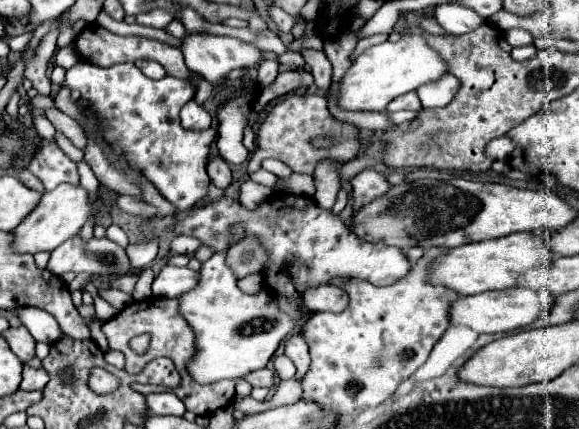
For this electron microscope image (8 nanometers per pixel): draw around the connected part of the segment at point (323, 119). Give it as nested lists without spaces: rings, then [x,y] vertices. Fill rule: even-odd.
[[[292,95],[292,101],[286,101],[283,97],[268,113],[266,121],[262,123],[258,131],[258,149],[252,153],[248,161],[248,173],[254,173],[262,167],[262,161],[268,157],[284,161],[294,173],[306,173],[314,175],[314,169],[320,161],[336,161],[336,163],[346,163],[354,159],[360,151],[358,143],[358,127],[350,123],[340,123],[332,119],[332,115],[326,109],[326,97],[324,95]],[[332,125],[340,125],[346,129],[346,133],[336,133],[332,131]],[[318,135],[330,135],[336,139],[336,145],[332,149],[314,149],[310,145],[312,137]]]

